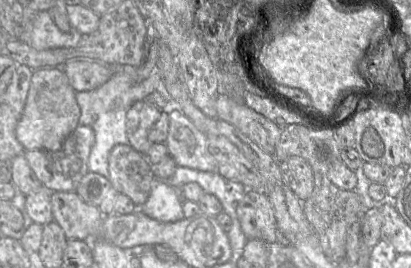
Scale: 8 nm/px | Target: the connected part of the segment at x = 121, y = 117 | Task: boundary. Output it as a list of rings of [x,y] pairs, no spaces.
[[[131,65],[114,66],[114,72],[106,83],[94,90],[76,92],[76,100],[81,110],[79,125],[89,126],[95,132],[95,143],[88,160],[90,172],[101,174],[109,179],[109,155],[112,148],[118,144],[129,144],[126,132],[128,110],[135,102],[145,99],[153,92],[160,93],[172,106],[172,97],[159,71],[138,81],[137,67]]]

